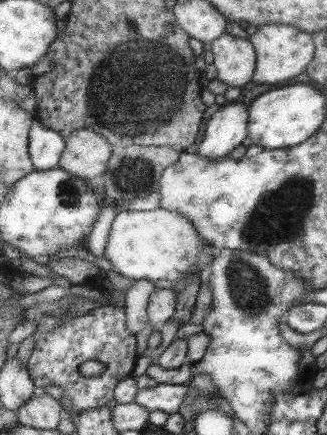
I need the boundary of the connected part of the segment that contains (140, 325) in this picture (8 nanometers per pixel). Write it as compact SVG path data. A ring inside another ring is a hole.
M138 280L121 296L124 314L127 315L127 330L131 334L138 334L149 323L147 302L155 289L152 282Z

